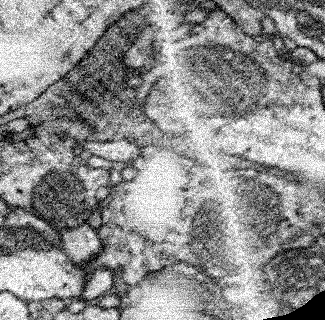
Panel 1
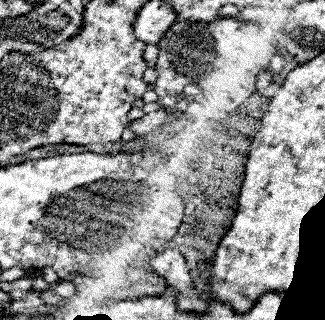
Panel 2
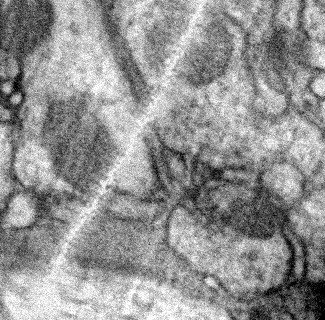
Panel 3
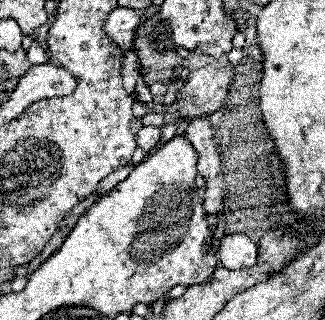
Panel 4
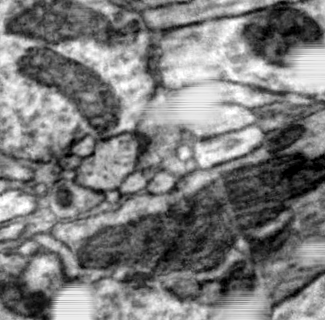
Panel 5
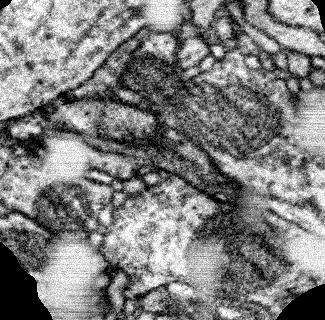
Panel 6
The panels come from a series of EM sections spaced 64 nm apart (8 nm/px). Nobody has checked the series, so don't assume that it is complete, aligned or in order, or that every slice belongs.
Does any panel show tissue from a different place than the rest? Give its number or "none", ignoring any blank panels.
5

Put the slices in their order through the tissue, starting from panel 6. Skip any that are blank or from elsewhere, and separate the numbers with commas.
6, 1, 2, 3, 4

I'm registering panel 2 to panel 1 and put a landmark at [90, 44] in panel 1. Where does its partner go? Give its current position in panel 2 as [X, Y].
[239, 186]

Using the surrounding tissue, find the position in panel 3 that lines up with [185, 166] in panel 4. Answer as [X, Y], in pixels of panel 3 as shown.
[128, 185]

